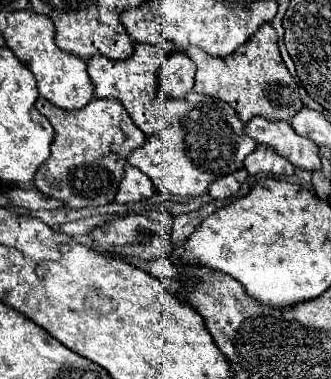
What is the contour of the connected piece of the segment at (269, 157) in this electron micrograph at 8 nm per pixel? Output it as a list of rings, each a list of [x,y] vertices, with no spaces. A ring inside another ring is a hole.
[[[257,146],[255,152],[251,152],[245,158],[245,168],[249,174],[273,174],[277,178],[289,178],[293,176],[293,166],[281,158],[277,152],[273,152],[267,146]]]

